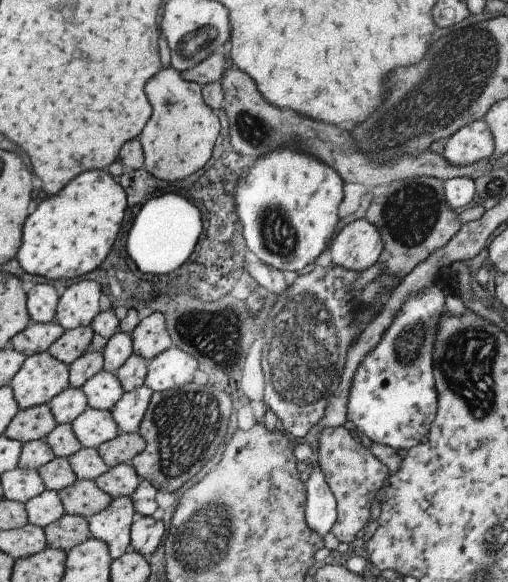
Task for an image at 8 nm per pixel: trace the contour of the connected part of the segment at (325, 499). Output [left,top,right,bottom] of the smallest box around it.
[304,466,336,538]

